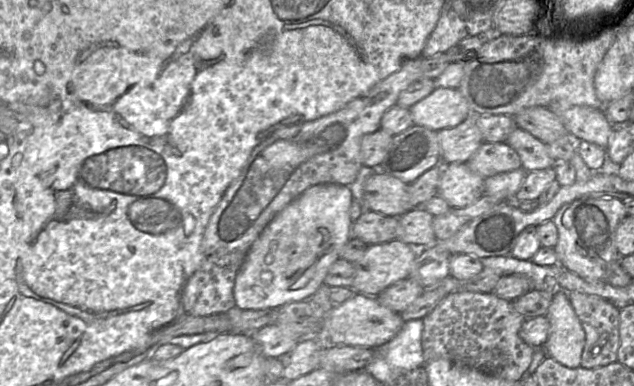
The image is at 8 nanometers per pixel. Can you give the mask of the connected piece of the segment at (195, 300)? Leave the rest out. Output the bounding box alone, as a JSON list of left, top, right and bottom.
[183,56,425,316]

